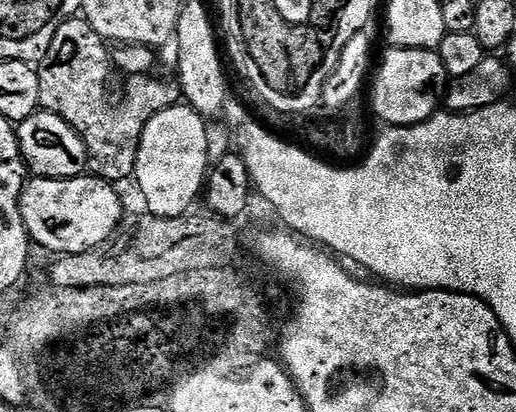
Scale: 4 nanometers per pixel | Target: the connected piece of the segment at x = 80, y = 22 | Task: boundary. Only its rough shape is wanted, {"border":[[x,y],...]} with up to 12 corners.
{"border":[[65,20],[37,68],[41,108],[83,138],[88,171],[136,173],[176,83],[132,77],[116,104],[110,45]]}

